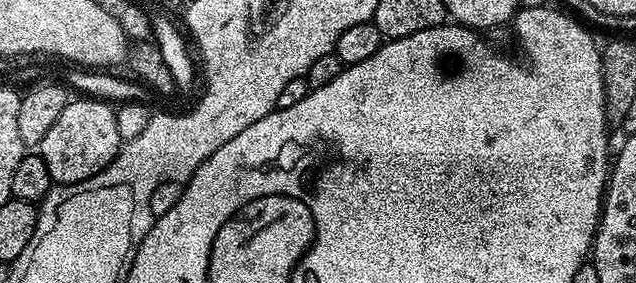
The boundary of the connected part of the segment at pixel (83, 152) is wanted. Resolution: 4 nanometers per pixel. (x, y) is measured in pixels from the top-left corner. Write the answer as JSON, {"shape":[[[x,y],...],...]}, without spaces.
{"shape":[[[74,97],[60,113],[60,118],[48,129],[44,141],[36,148],[55,184],[79,183],[100,173],[117,160],[124,140],[116,129],[116,110],[109,102],[98,98]]]}

